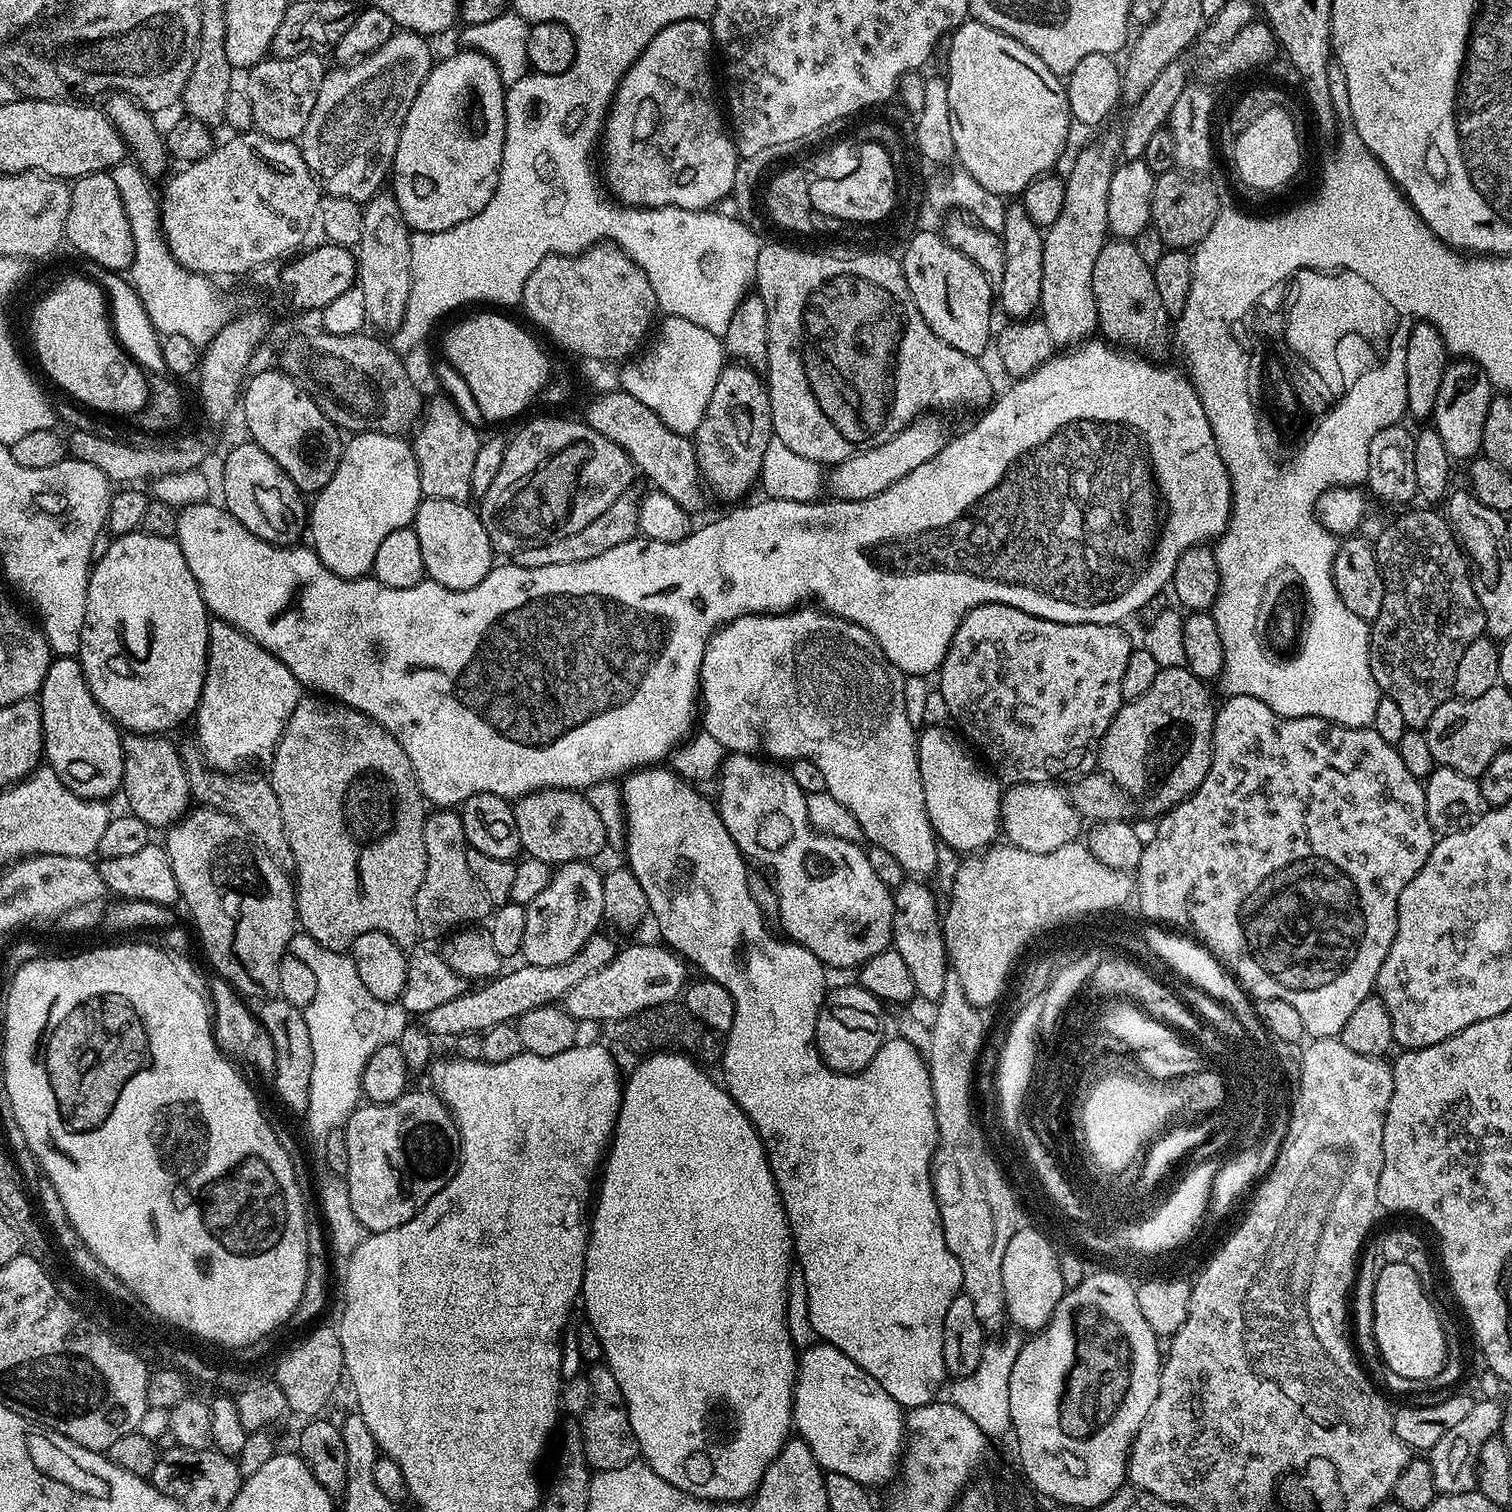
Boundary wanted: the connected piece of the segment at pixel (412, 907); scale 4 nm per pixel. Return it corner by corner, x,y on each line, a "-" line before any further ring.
316,694
301,695
298,706
294,706
294,714
290,714
290,722
282,730
282,738
278,742
276,752
270,761
272,776
270,783
274,794
278,794
278,806
282,806
282,822
286,826
288,845
292,851
294,871
294,887
296,890
296,914
299,927
314,942
326,946
335,952
348,952
352,943
367,932
384,932
398,947
411,950
417,947
421,939
418,918
416,917
416,895
418,886
422,886
422,878
426,874
426,842
424,841
424,817
426,801
420,793
420,784
412,769
410,758
406,758
406,750
398,746
396,739
377,722
347,704
332,698
321,698

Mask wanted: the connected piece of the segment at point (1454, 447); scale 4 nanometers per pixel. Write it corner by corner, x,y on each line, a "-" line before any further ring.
1457,359
1447,365
1430,420
1438,438
1442,438
1442,446
1446,446
1446,454
1453,461
1468,462
1480,452
1482,426
1486,426
1486,410
1490,410
1493,395
1492,383
1474,361

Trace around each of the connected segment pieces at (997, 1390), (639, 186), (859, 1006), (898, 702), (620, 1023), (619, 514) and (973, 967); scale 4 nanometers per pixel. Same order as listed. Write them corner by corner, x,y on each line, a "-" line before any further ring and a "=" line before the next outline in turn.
1005,1335
1003,1338
996,1338
993,1342
985,1343
982,1350
982,1362
978,1362
978,1368
974,1374
966,1378
956,1380
953,1383
951,1403
962,1410
982,1430
985,1436
1009,1435
1012,1432
1012,1419
1010,1418
1010,1370
1014,1370
1014,1362
1020,1353
1022,1343
1021,1337
=
683,20
658,30
658,34
654,34
654,38
648,43
646,50
642,50
642,54
632,63
630,70
626,70
626,74
620,80
620,85
616,88
616,93
612,95
612,103
608,106
608,115
604,117
602,133
602,152
604,148
602,180
607,191
619,203
634,208
681,208
682,210
704,212
719,205
716,203
723,196
727,197
731,193
734,186
734,170
736,169
738,153
736,141
732,139
729,129
726,127
721,105
720,108
716,105
716,96
712,93
712,60
714,64
714,41
711,27
704,20
=
855,983
836,988
825,995
816,1015
816,1049
824,1064
835,1072
860,1072
878,1054
886,1039
884,1033
885,1005
874,994
=
801,606
793,608
791,612
773,612
771,614
749,614
740,616
737,620
731,620
712,633
702,658
700,667
700,696
702,697
702,728
711,737
729,752
746,752
749,754
763,754
776,762
791,762
794,760
809,760
822,770
822,778
826,778
826,790
858,822
863,839
869,845
886,850
895,860
903,866
905,873
916,878
928,878
931,872
937,871
936,849
938,841
932,830
932,823
926,814
926,794
922,786
922,774
920,763
916,757
916,741
918,739
917,729
906,718
906,706
904,705
904,682
905,677
882,654
882,646
874,642
874,638
862,626
854,622
842,619
841,616
834,616
830,612
821,610
816,606
=
679,1003
659,1004
653,1008
642,1010
638,1014
630,1014
626,1018
603,1021
603,1039
613,1040
624,1048
639,1054
655,1054
661,1050
679,1050
684,1054
691,1054
697,1061
712,1060
721,1055
722,1044
717,1033
707,1028
703,1022
696,1020
687,1008
=
625,494
617,498
608,509
602,510
590,526
582,526
578,534
570,534
566,538
558,538
549,544
539,544
529,548
519,548
511,553
511,563
519,568
541,568
542,566
566,566
570,562
586,562
586,558
598,558
598,554
606,554
606,550
614,550
614,546
622,546
622,542
637,539
640,532
640,505
637,497
=
1068,841
1067,848
1061,848
1052,854
1048,854
1048,856
1037,856
1037,853
1031,853
1009,844
998,845
999,844
990,846
984,851
969,855
957,865
950,882
952,883
952,896
948,908
945,907
942,918
944,945
948,951
948,958
951,967
954,969
954,975
958,978
958,982
962,982
962,990
966,990
966,998
969,1002
975,1004
976,1007
981,1010
987,1009
987,1004
994,1003
996,999
1001,999
1001,996
1004,994
1004,991
1000,988
1001,977
1004,977
1004,973
1007,971
1013,971
1014,967
1010,964
1012,952
1016,952
1016,944
1024,944
1024,936
1028,936
1028,932
1032,932
1032,928
1040,928
1040,924
1058,924
1058,922
1068,920
1068,918
1072,918
1072,916
1076,917
1076,914
1080,914
1080,912
1094,910
1094,908
1115,906
1115,908
1119,909
1123,907
1123,903
1127,899
1131,899
1134,892
1133,877
1125,869
1110,868
1104,863
1098,862
1098,860
1094,858
1092,852
1089,851
1087,845
1081,841

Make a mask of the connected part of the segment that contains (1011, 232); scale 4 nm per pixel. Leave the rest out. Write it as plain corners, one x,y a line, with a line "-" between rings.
1012,202
1004,209
1004,269
998,285
998,308
1013,321
1029,319
1039,309
1042,294
1042,246
1044,232
1037,224
1031,224
1024,213
1024,206

